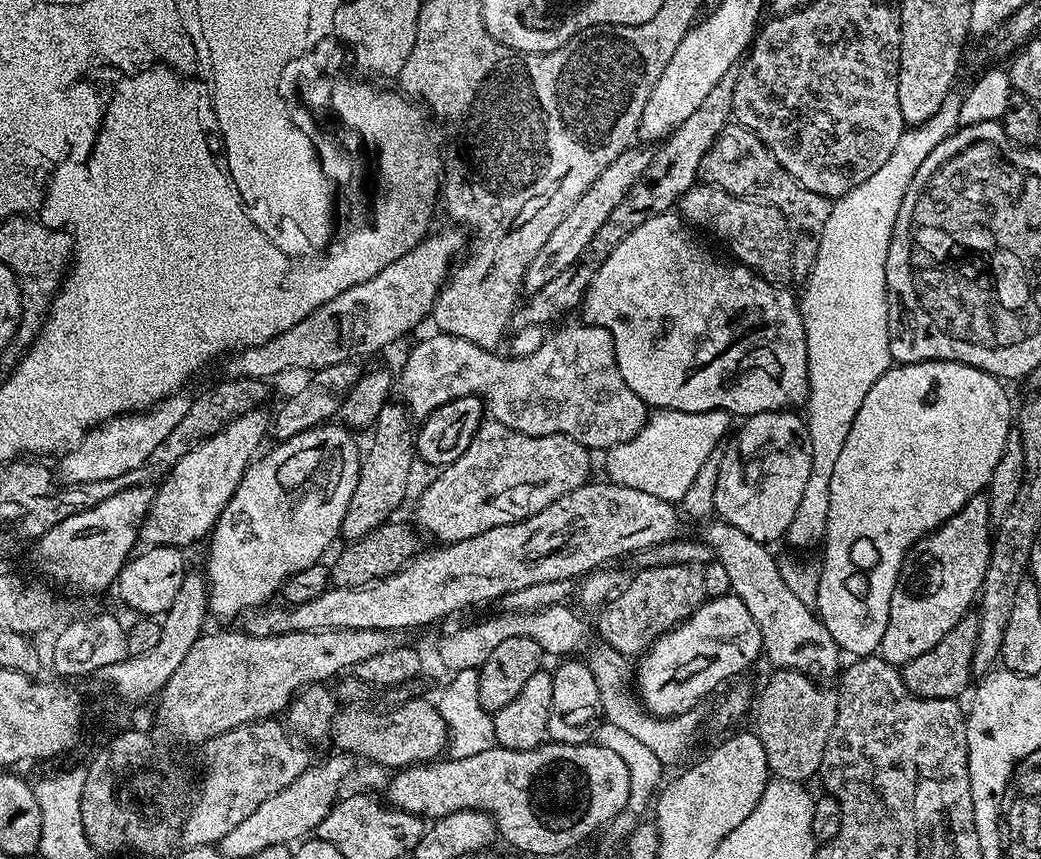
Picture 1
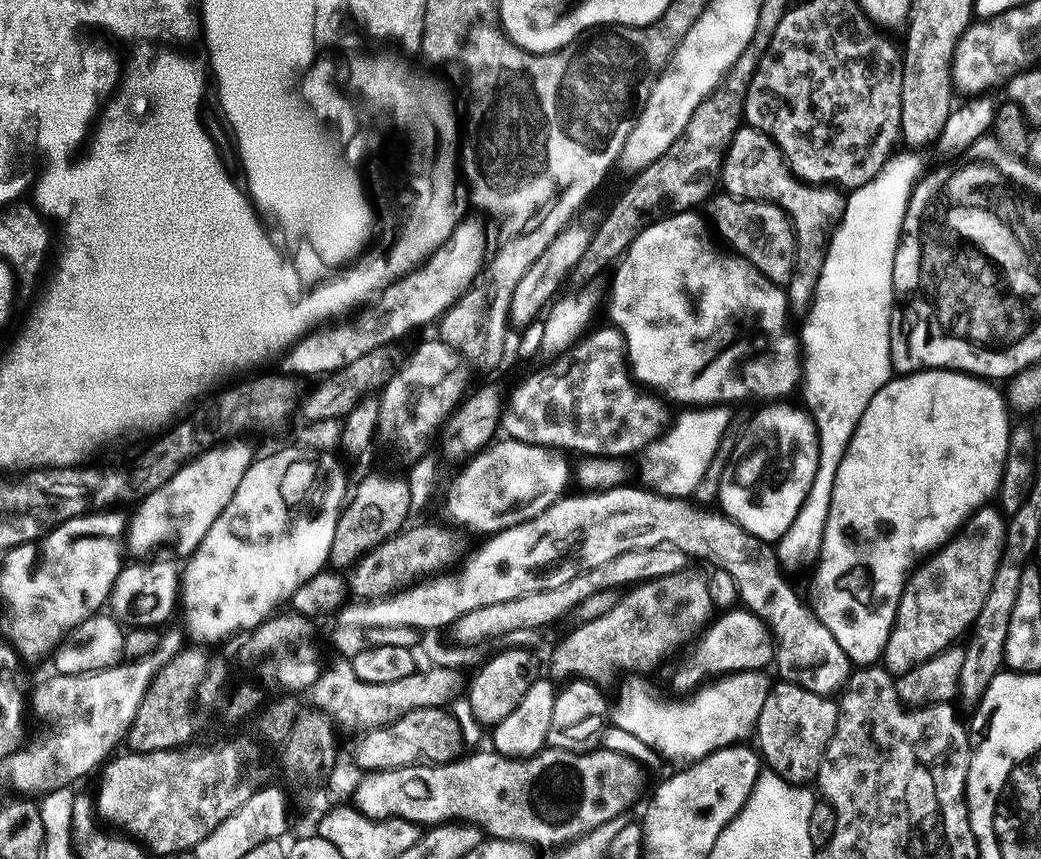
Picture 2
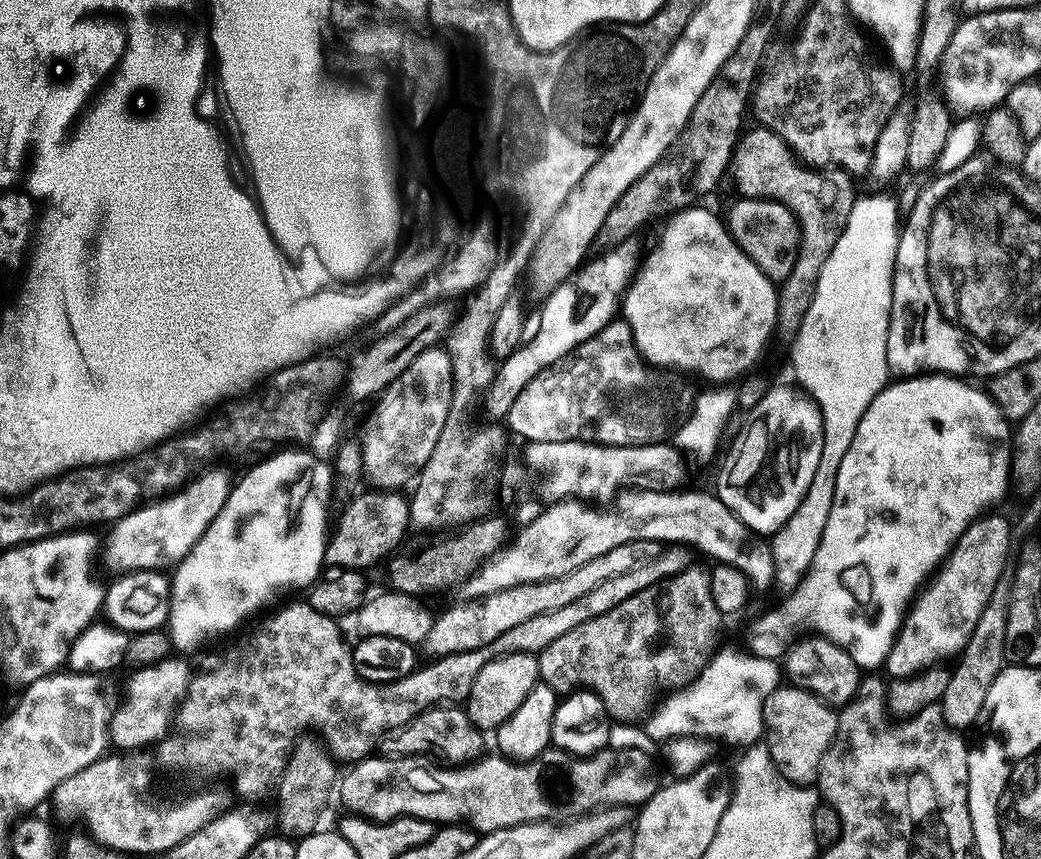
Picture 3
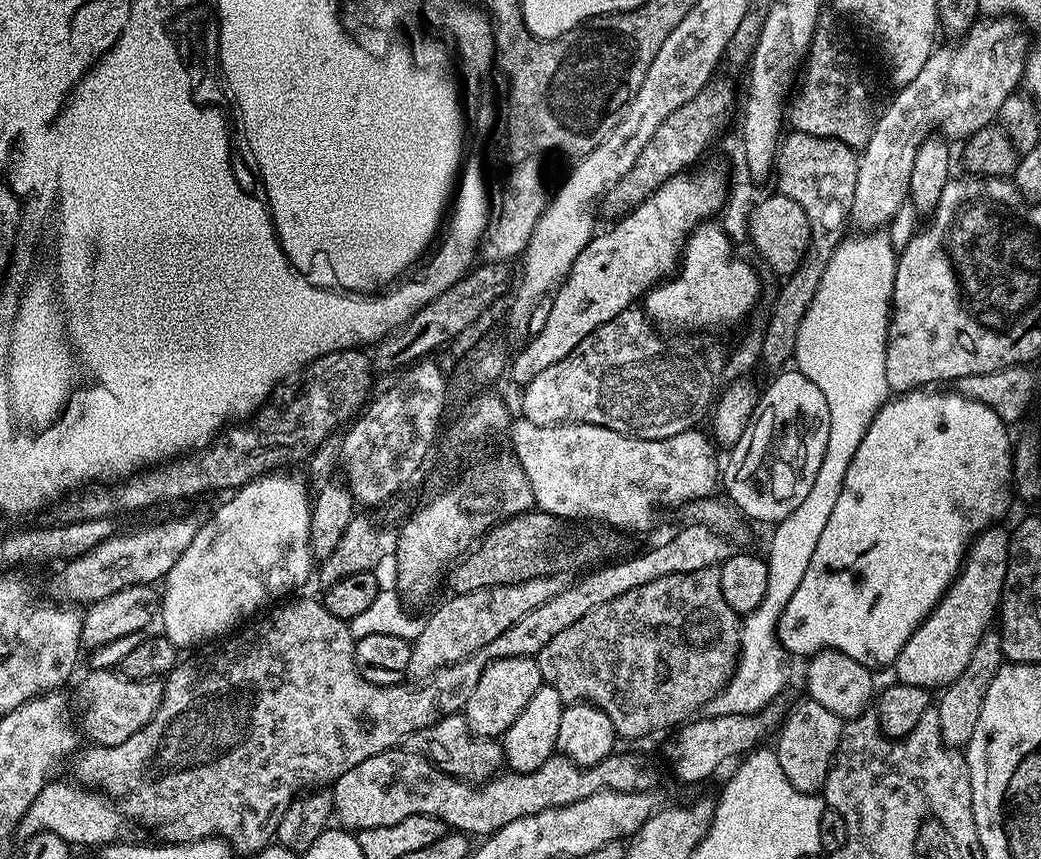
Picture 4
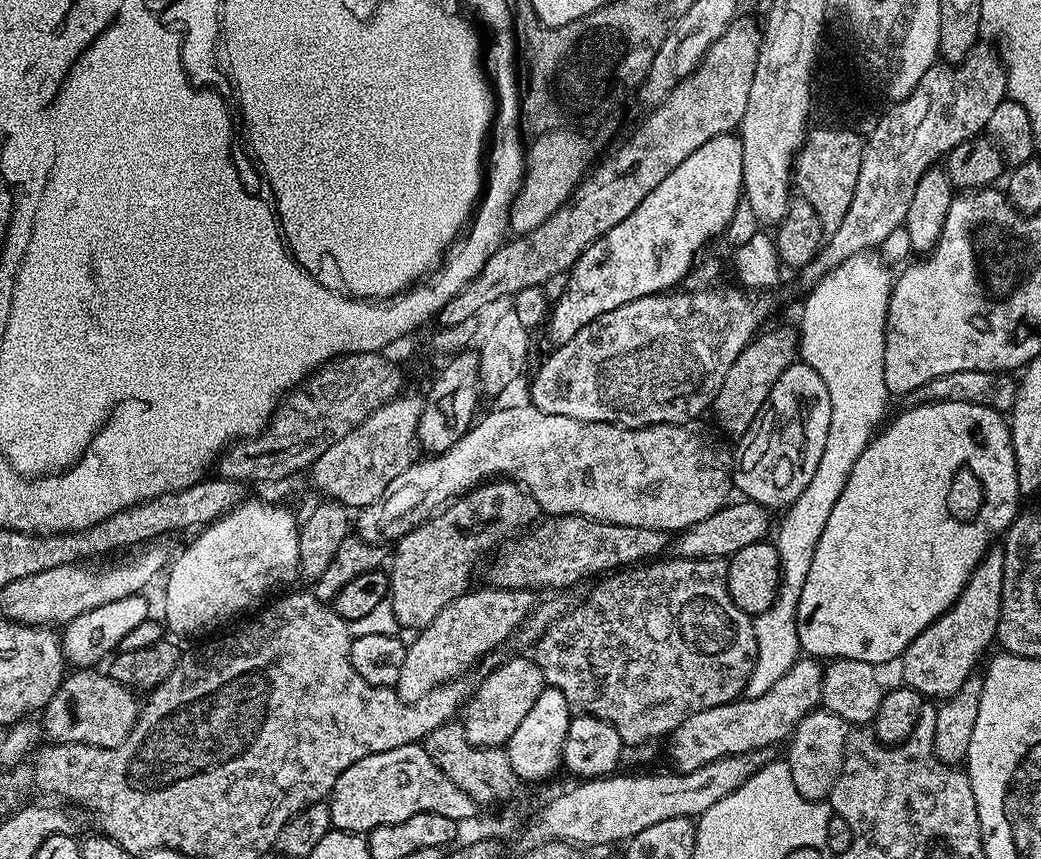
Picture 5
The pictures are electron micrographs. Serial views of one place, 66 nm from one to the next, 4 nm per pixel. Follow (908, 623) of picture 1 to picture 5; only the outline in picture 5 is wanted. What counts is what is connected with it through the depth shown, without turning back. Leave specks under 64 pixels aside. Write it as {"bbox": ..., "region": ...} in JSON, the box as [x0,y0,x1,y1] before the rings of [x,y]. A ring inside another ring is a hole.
{"bbox":[898,546,1003,698],"region":[[[993,546],[989,548],[978,562],[978,566],[970,574],[962,594],[958,594],[958,598],[952,603],[950,610],[941,614],[931,626],[922,630],[922,634],[918,634],[918,638],[914,638],[914,642],[910,642],[910,646],[898,661],[900,672],[904,675],[903,683],[907,687],[918,690],[921,696],[925,698],[936,698],[932,696],[947,698],[953,696],[958,690],[962,690],[962,682],[966,682],[966,678],[970,678],[977,671],[976,663],[980,659],[982,659],[981,661],[985,659],[984,651],[990,646],[993,647],[996,639],[996,627],[1000,617],[1003,561],[1003,547]]]}

